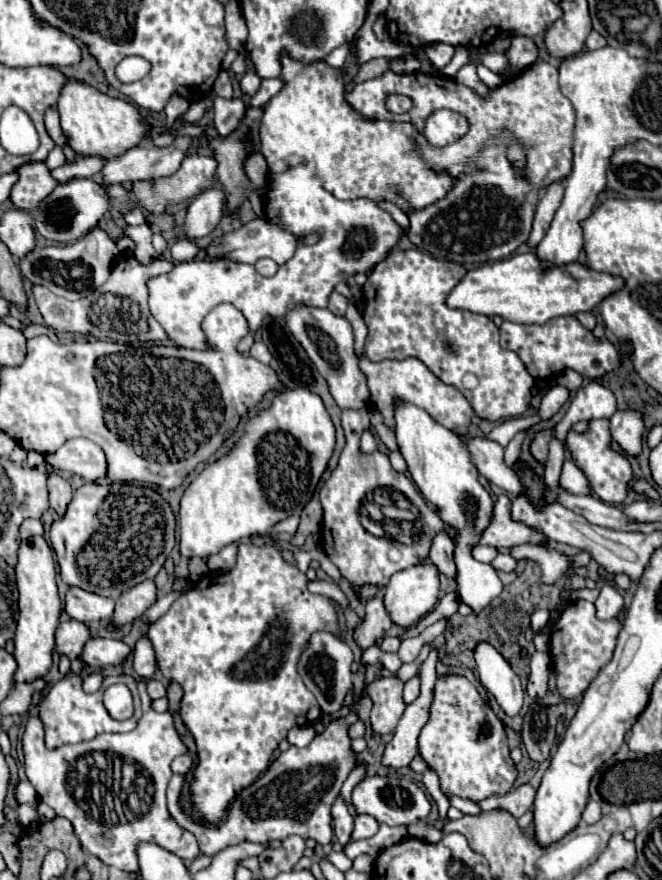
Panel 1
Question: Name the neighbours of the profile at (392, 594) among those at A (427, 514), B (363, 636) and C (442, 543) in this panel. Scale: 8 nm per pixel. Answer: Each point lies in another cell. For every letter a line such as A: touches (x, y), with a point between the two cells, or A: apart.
A: touches (401, 570)
B: touches (387, 608)
C: touches (434, 565)

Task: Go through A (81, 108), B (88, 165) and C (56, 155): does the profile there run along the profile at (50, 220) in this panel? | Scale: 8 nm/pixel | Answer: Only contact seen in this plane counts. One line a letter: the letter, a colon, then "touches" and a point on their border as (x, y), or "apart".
A: apart
B: touches (76, 177)
C: apart

